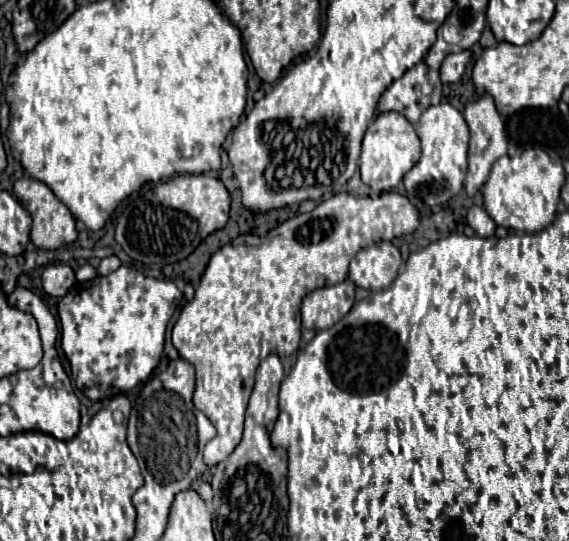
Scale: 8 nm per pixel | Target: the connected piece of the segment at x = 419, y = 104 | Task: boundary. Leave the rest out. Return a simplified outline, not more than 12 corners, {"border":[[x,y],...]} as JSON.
{"border":[[418,62],[394,80],[378,112],[400,112],[412,124],[438,104],[438,70]]}

